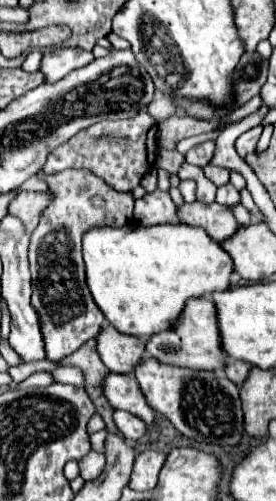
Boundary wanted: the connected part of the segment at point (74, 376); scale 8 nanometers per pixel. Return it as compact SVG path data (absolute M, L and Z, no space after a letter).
M59 366L57 370L53 370L53 376L57 382L63 382L63 384L73 384L79 388L83 388L83 384L85 384L83 372L75 366Z

